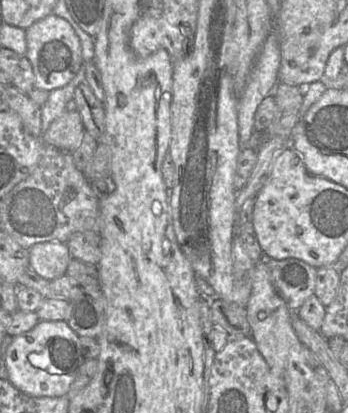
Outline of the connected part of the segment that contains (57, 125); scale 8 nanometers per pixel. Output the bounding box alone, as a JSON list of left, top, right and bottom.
[42,110,85,153]

